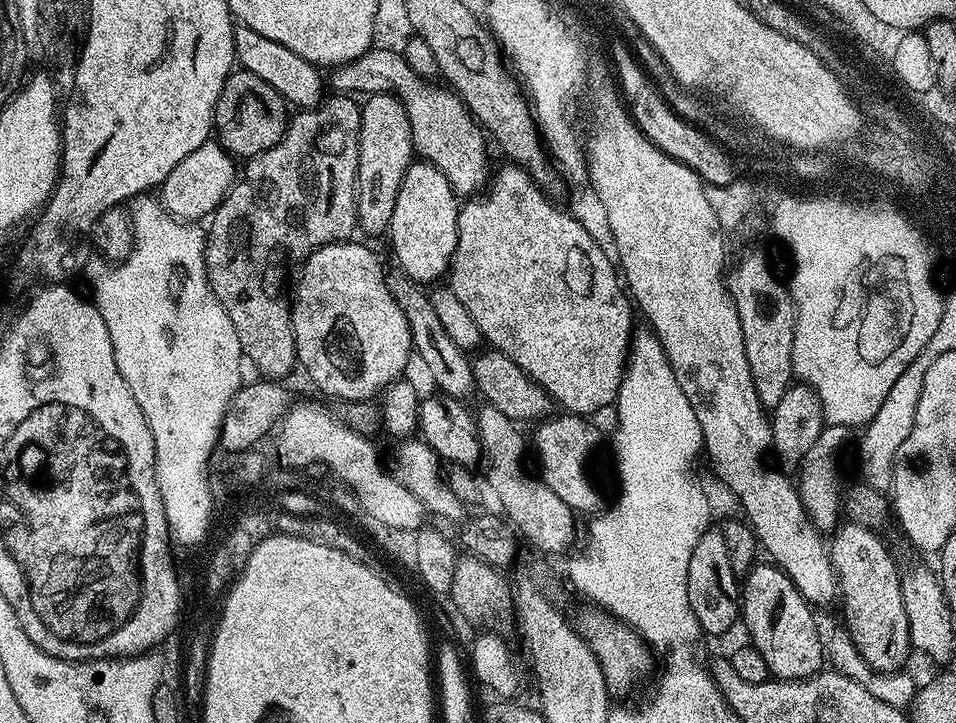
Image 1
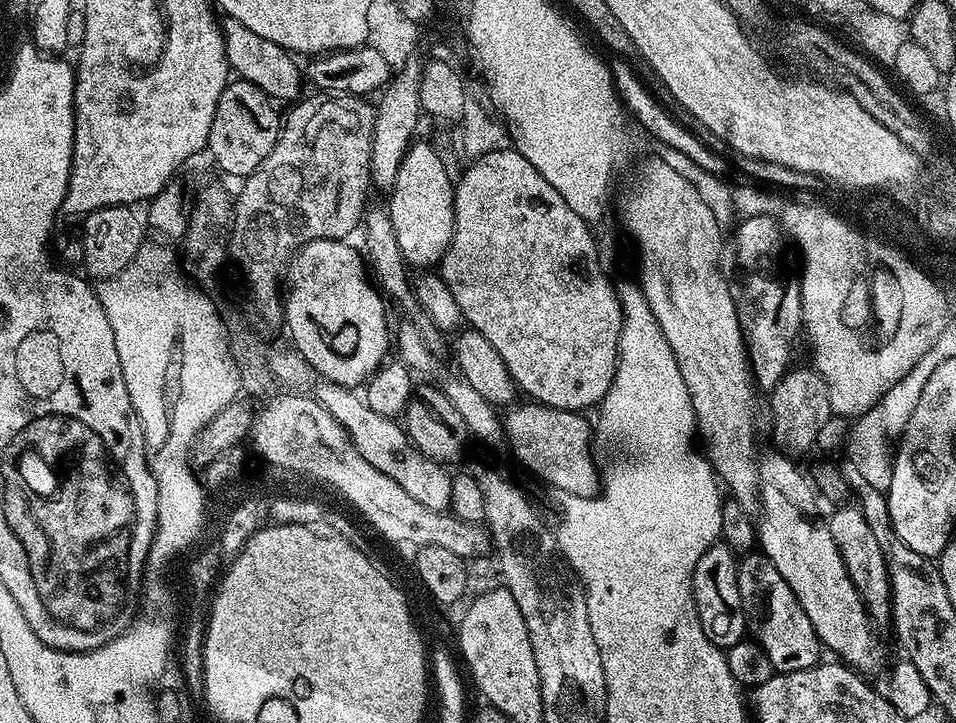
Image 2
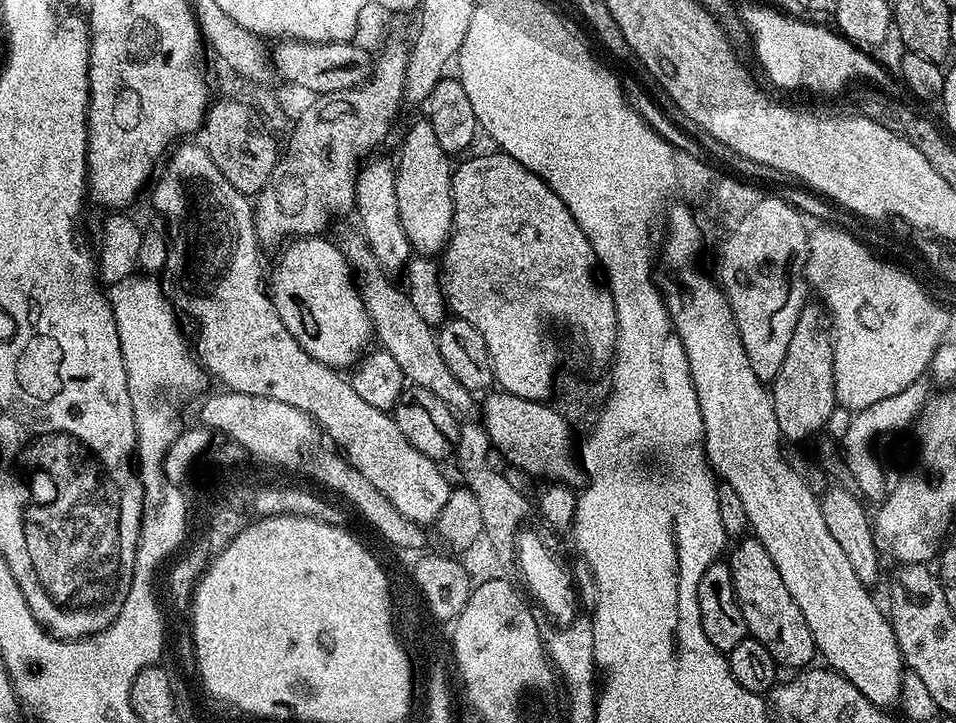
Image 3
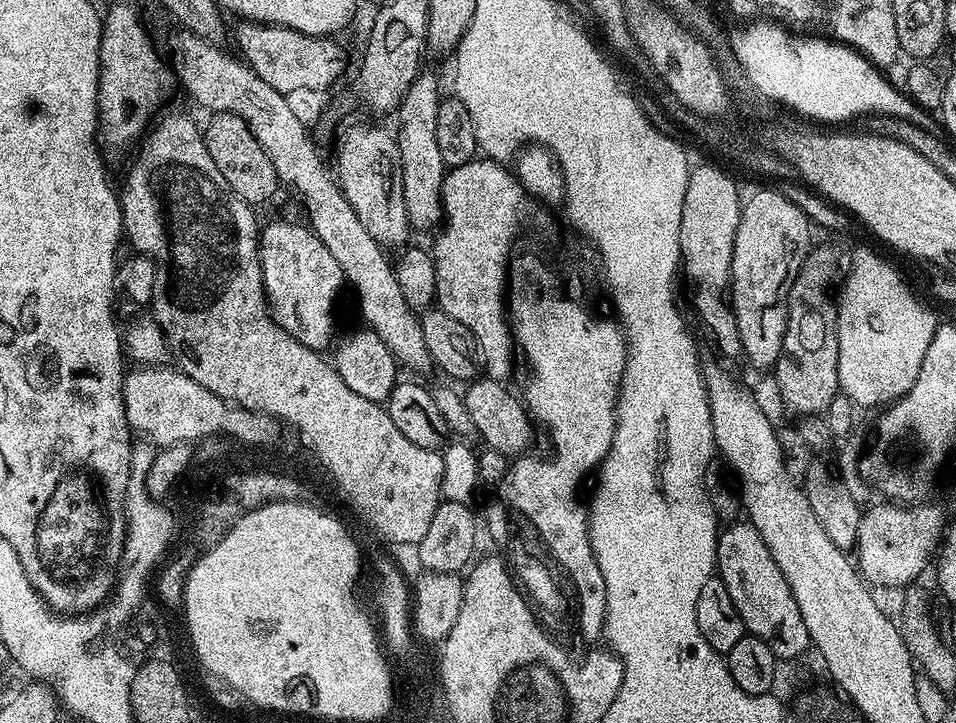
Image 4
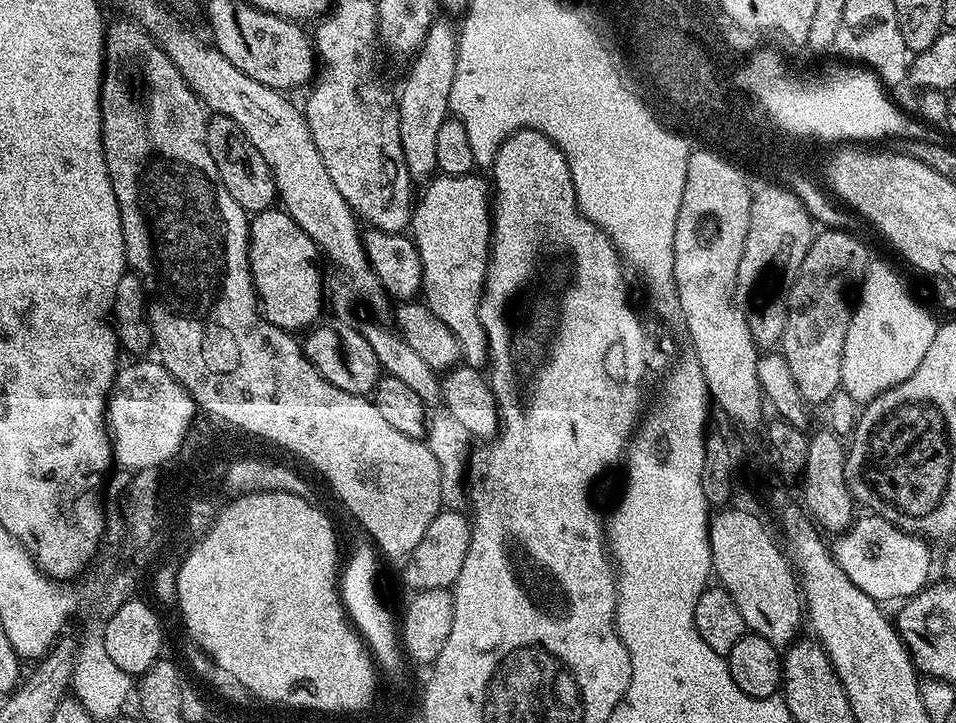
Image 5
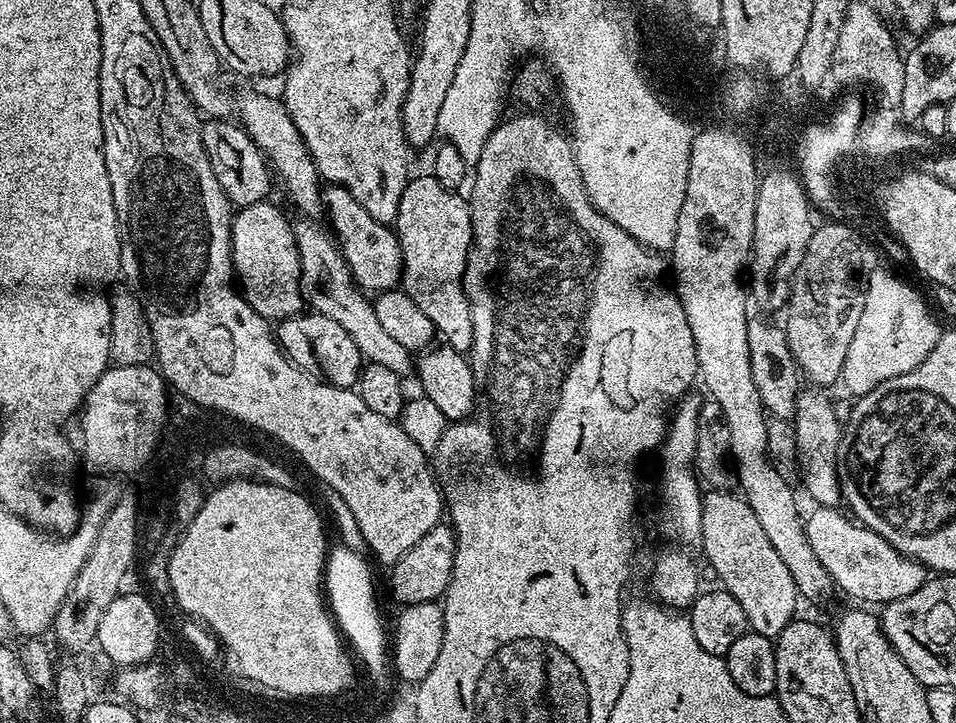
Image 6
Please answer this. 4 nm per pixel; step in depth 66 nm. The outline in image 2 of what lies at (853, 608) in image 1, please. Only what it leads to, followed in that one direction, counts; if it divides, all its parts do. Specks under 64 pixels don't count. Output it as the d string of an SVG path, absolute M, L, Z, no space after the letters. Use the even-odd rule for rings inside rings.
M840 506L833 512L836 513L830 518L827 517L826 523L842 554L842 562L862 598L864 609L877 625L889 623L892 614L892 587L888 577L888 563L882 554L878 538L874 538L870 525L866 523L866 518L861 514L859 507Z

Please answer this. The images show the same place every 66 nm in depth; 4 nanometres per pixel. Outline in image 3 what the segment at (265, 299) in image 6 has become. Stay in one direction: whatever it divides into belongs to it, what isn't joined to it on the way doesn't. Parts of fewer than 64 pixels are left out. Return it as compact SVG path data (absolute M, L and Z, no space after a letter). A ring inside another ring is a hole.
M323 235L302 236L285 243L288 245L285 246L284 253L277 258L276 269L270 272L270 295L278 318L282 318L286 330L290 330L298 346L302 346L302 350L306 350L310 358L337 370L348 370L364 356L369 347L368 339L371 341L374 333L364 300L354 283L354 273L345 249L324 239L328 238Z

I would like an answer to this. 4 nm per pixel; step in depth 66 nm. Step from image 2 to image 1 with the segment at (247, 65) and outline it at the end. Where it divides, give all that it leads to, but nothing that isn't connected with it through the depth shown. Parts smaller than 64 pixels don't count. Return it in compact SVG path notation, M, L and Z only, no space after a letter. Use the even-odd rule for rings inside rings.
M240 26L233 31L236 64L250 74L258 74L266 86L274 86L278 94L289 105L300 110L315 108L325 99L326 80L320 77L321 69L311 64L306 58L294 54L294 50L286 50L282 42L274 42L274 38L266 38L266 34L258 34L258 30Z

